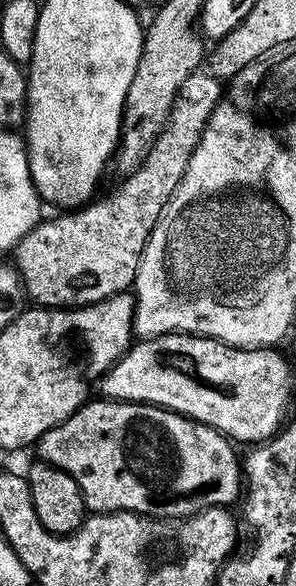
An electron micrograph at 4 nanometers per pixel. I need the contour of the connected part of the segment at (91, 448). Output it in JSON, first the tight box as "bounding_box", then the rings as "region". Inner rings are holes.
{"bounding_box":[34,398,242,520],"region":[[[92,398],[80,405],[73,416],[67,416],[56,428],[40,437],[34,445],[35,451],[40,451],[39,459],[45,464],[53,464],[55,468],[66,470],[74,482],[78,482],[78,490],[82,490],[85,509],[92,514],[106,512],[137,512],[139,516],[152,516],[155,520],[182,520],[185,516],[192,516],[198,510],[232,506],[237,503],[242,492],[242,460],[236,457],[237,445],[227,436],[206,426],[197,420],[186,418],[182,414],[172,412],[168,408],[159,408],[153,404],[132,404],[128,400],[109,400],[107,398]]]}

